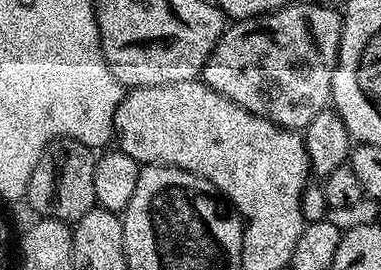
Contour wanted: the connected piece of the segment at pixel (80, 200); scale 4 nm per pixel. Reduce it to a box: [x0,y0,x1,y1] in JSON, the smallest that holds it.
[25,138,96,224]

